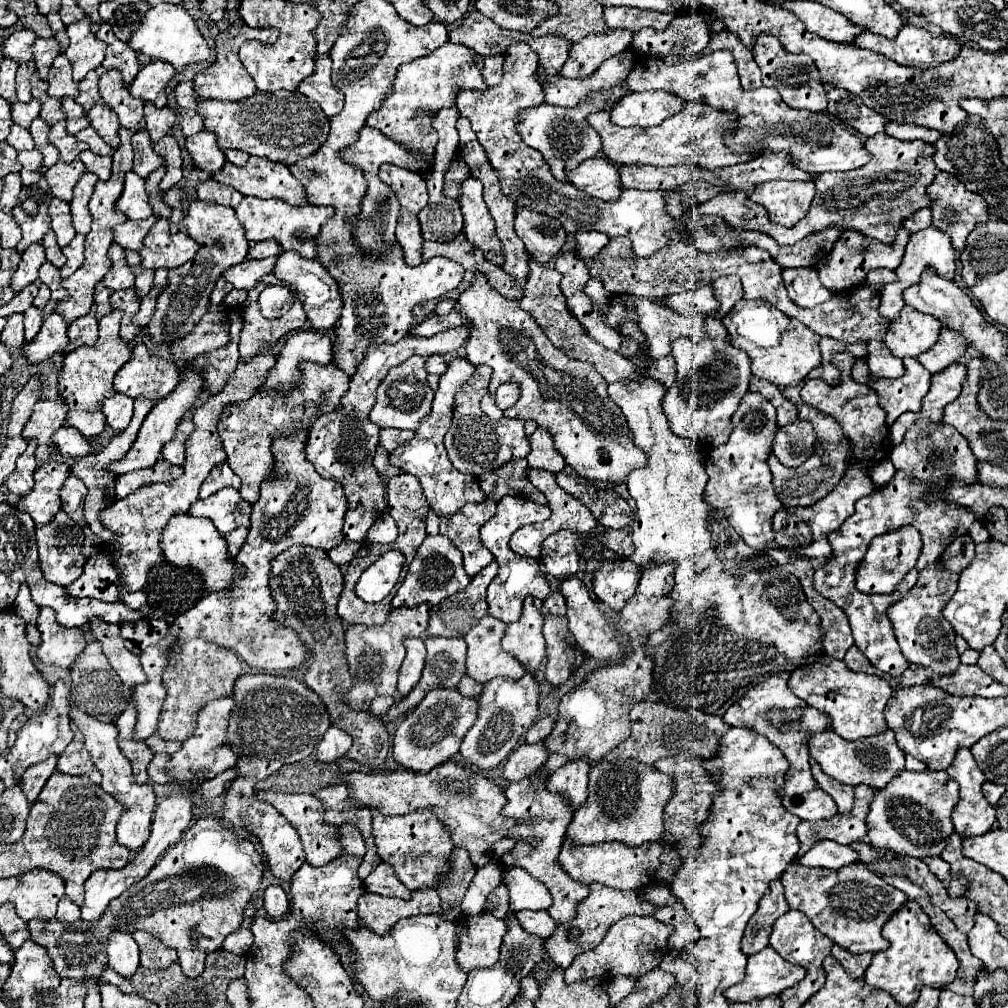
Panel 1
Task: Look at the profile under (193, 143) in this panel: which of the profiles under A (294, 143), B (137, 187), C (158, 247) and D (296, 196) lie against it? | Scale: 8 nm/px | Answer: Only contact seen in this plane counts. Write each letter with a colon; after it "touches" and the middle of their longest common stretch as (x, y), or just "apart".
A: touches (216, 138)
B: apart
C: apart
D: touches (219, 169)

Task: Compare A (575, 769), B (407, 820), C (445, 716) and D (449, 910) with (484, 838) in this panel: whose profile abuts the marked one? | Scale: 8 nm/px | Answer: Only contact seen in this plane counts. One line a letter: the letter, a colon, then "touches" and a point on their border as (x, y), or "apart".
A: apart
B: touches (420, 809)
C: touches (426, 771)
D: touches (468, 855)

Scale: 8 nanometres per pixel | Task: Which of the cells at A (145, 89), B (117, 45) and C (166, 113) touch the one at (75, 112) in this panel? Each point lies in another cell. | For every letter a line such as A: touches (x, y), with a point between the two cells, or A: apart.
A: apart
B: apart
C: apart

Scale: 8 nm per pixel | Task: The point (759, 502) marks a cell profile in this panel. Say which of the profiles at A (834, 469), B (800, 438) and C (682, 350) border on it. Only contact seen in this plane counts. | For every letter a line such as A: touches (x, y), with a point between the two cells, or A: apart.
A: touches (772, 481)
B: touches (773, 440)
C: touches (731, 422)

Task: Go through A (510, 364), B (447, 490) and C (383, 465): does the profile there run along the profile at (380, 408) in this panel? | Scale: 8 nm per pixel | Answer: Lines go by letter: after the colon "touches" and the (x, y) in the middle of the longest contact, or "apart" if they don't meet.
A: apart
B: touches (428, 413)
C: apart

